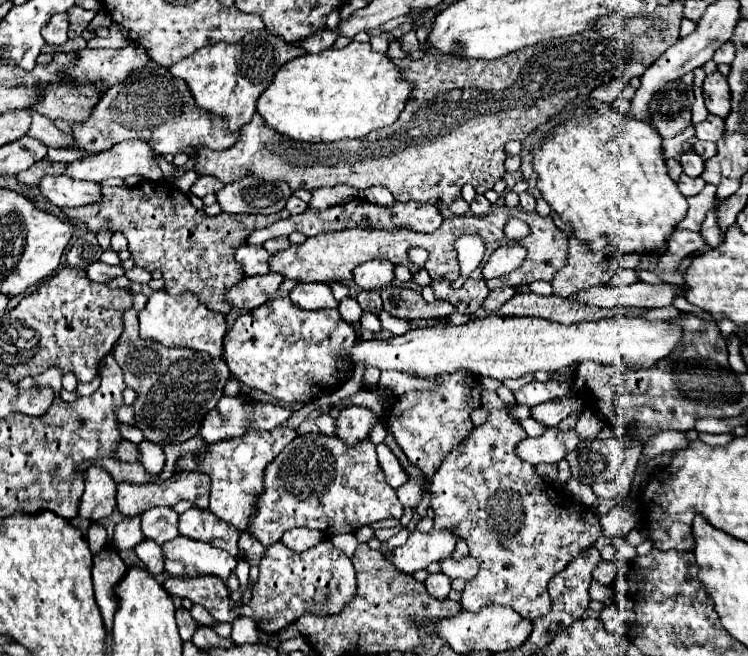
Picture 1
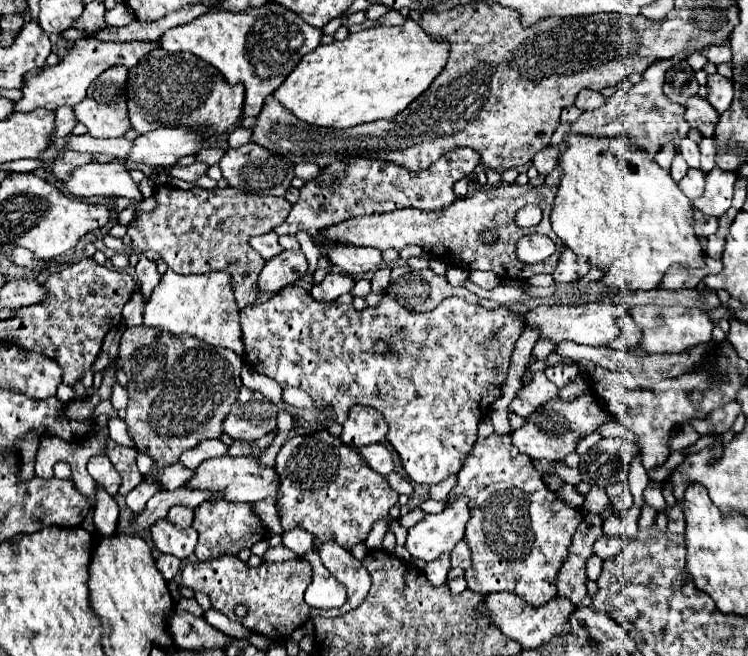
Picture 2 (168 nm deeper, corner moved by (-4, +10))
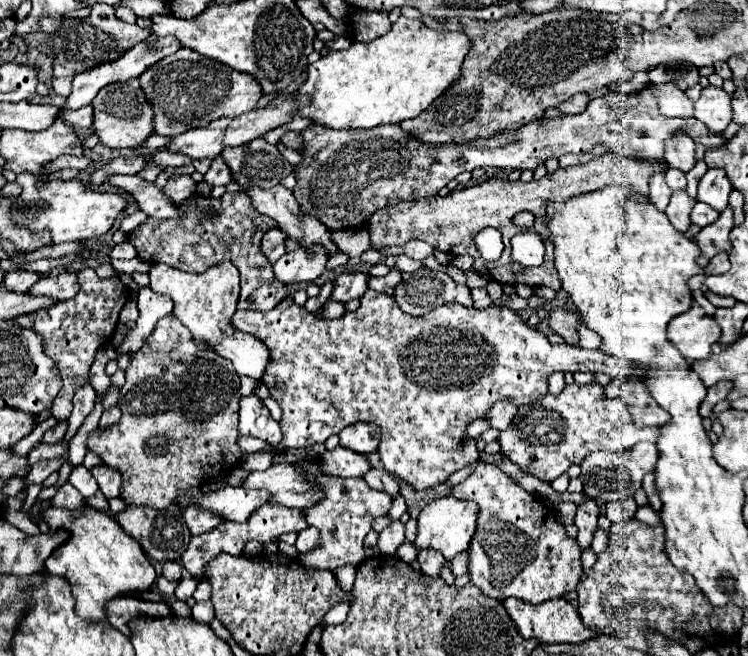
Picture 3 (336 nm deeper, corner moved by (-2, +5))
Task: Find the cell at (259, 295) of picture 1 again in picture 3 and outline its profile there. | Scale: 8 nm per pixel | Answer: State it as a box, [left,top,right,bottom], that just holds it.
[274,250,328,284]

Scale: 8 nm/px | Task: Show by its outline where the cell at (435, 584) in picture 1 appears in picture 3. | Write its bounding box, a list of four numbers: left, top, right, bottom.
[418,550,446,576]

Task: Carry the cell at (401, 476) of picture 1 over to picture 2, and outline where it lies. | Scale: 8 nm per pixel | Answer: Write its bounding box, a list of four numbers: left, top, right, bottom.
[356,443,394,475]

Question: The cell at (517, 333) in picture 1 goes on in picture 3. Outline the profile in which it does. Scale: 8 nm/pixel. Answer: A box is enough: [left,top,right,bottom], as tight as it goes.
[668,306,720,362]

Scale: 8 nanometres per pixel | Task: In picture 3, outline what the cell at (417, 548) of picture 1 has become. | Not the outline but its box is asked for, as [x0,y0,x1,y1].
[414,496,478,560]

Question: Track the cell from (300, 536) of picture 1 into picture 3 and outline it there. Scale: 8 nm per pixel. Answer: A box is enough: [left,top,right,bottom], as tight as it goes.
[296,526,318,552]

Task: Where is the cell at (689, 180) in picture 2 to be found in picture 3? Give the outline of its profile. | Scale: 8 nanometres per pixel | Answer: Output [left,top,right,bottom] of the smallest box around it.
[666,190,696,234]

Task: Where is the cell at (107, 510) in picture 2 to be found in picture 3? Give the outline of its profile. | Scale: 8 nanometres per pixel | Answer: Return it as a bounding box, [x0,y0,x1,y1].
[68,464,98,498]

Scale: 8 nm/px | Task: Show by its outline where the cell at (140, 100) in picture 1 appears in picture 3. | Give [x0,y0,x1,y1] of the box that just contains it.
[138,50,262,136]

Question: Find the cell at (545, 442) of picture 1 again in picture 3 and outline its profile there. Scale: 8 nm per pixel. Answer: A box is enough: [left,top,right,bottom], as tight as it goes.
[498,382,658,482]

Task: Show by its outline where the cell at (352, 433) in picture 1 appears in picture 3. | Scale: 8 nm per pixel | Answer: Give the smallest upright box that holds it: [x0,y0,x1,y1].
[340,422,380,454]

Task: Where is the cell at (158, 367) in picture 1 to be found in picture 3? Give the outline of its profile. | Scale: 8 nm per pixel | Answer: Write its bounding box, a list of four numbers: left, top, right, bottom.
[88,316,244,510]

